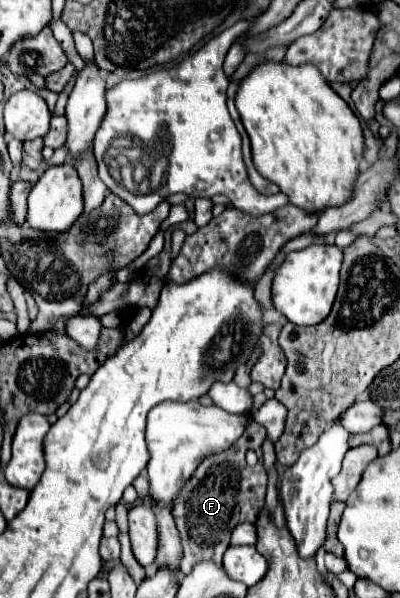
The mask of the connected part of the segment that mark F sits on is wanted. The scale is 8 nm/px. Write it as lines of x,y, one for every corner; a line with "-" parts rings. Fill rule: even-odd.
250,421
250,425
246,425
244,435
228,451
210,455
198,465
192,479
180,491
178,501
174,501
172,515
184,547
180,561
180,571
184,575
188,575
194,563
202,559
212,559
216,563
222,563
222,555
230,545
232,529
244,519
256,523
258,513
264,509
264,495
268,483
268,475
264,473
262,457
260,457
262,455
260,447
264,439
266,439
266,429
260,423
-
248,449
254,449
258,453
258,463
254,467
248,467
244,461
244,453

